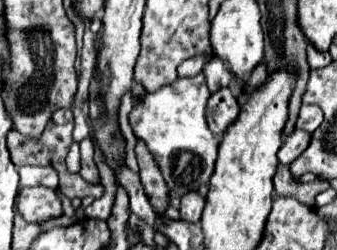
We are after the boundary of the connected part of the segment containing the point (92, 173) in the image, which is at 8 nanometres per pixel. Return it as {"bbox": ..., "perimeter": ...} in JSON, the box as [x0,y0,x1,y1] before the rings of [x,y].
{"bbox":[79,138,99,184],"perimeter":[[[85,138],[81,142],[81,172],[79,172],[87,182],[97,184],[99,182],[99,170],[93,162],[93,144],[91,138]]]}

